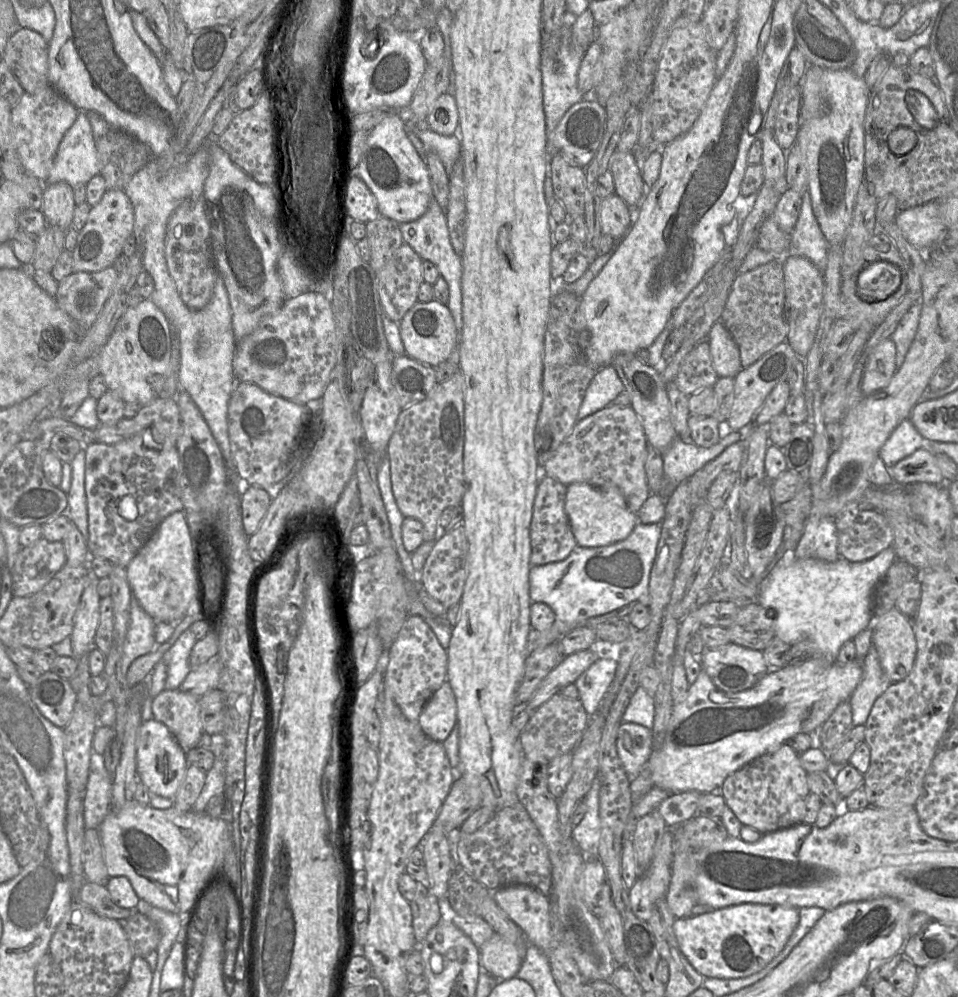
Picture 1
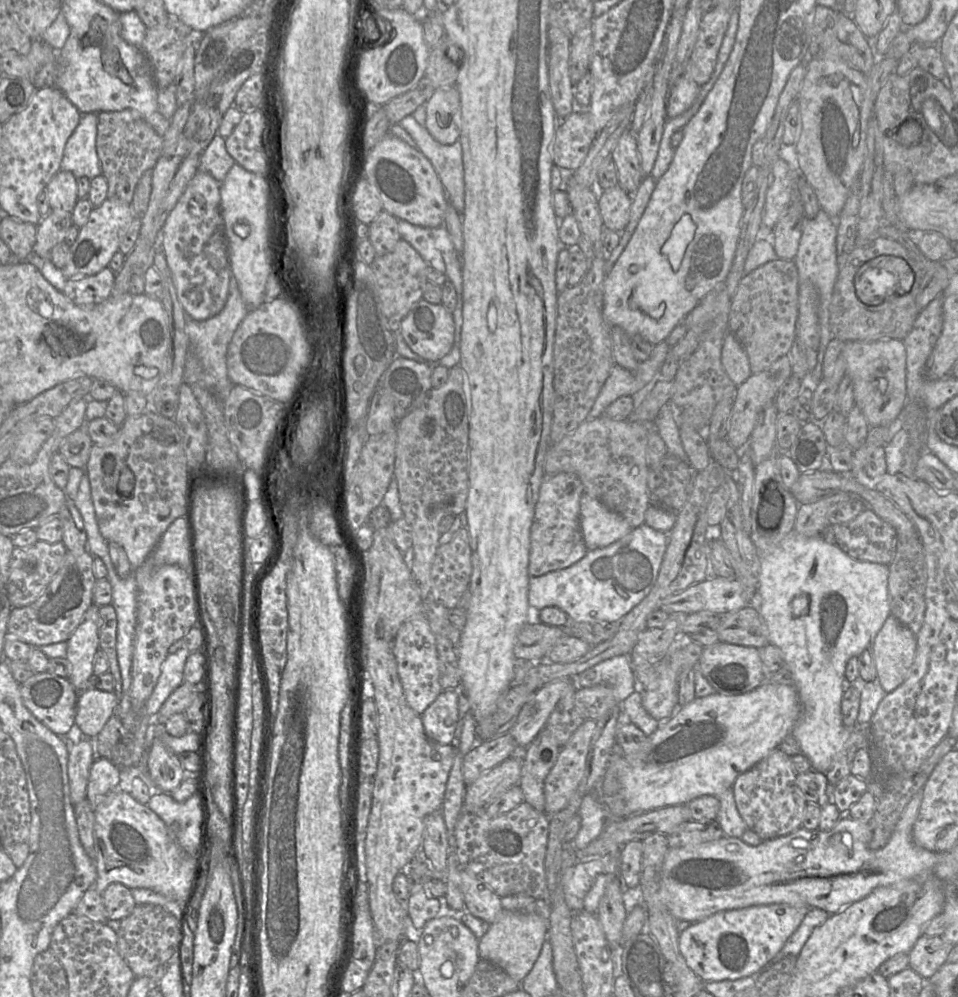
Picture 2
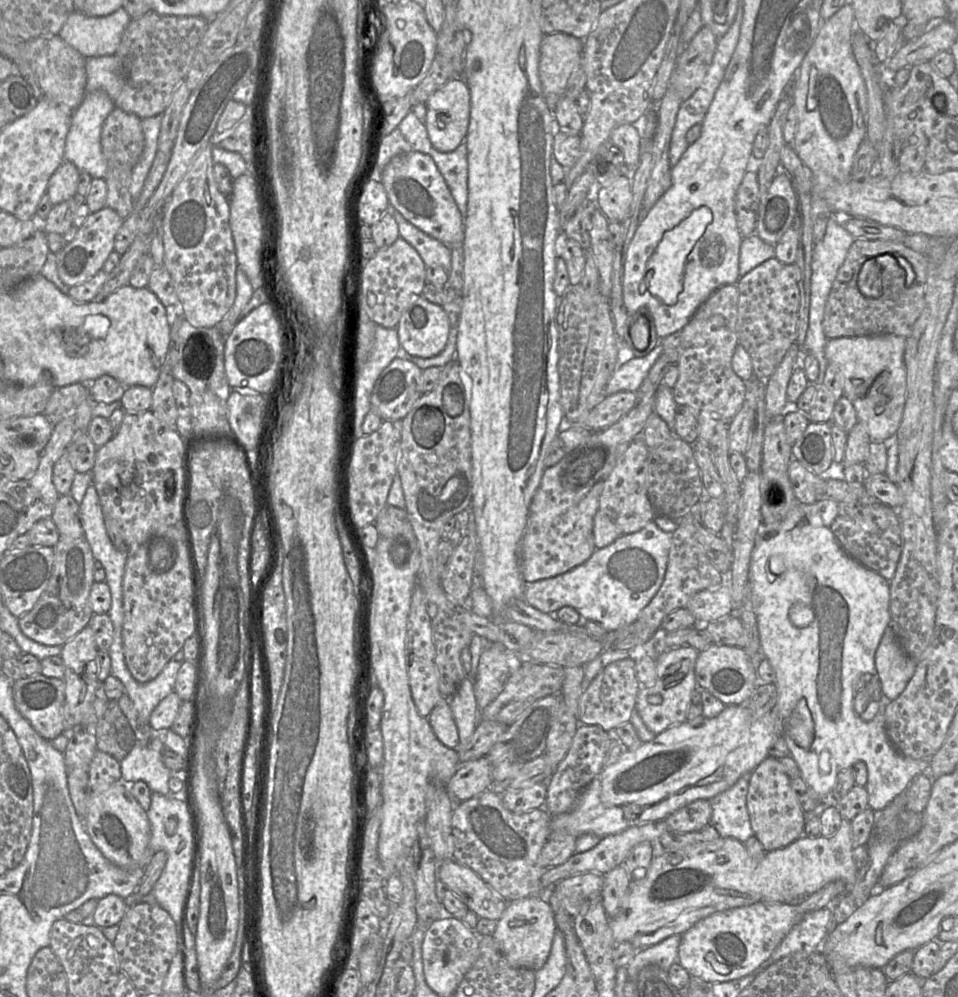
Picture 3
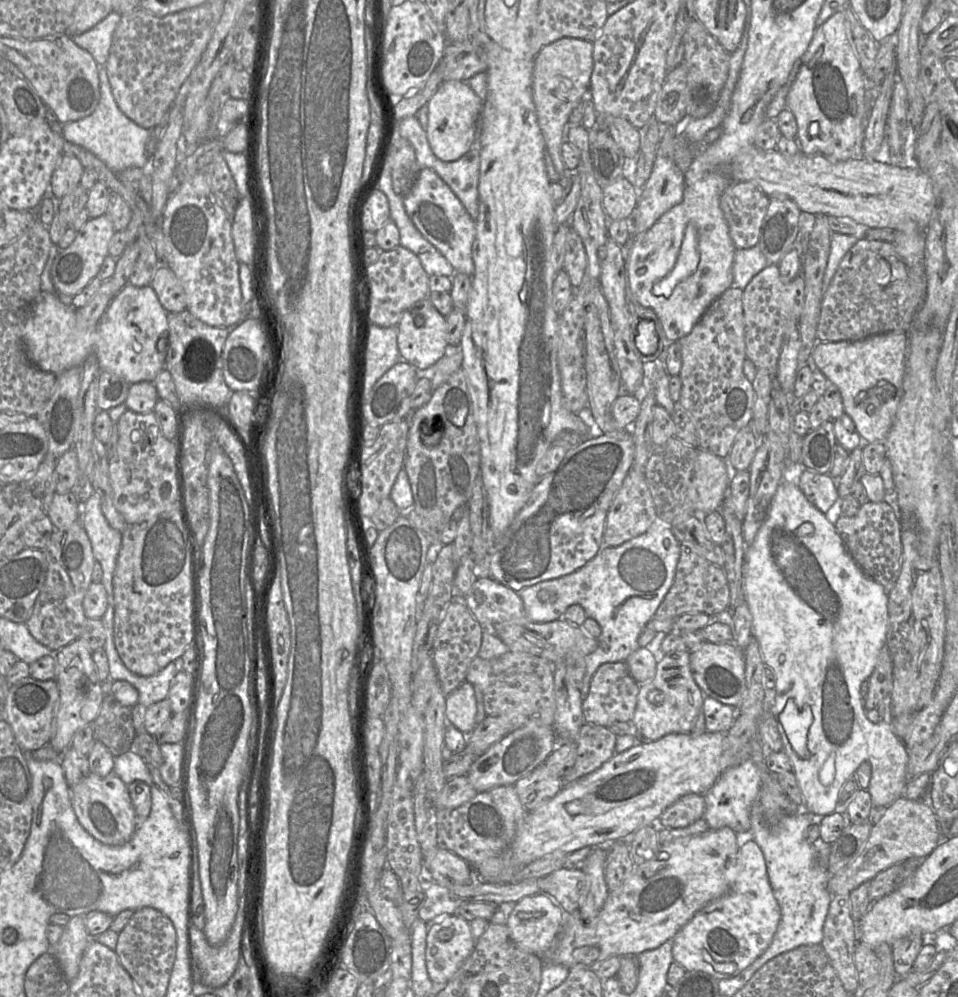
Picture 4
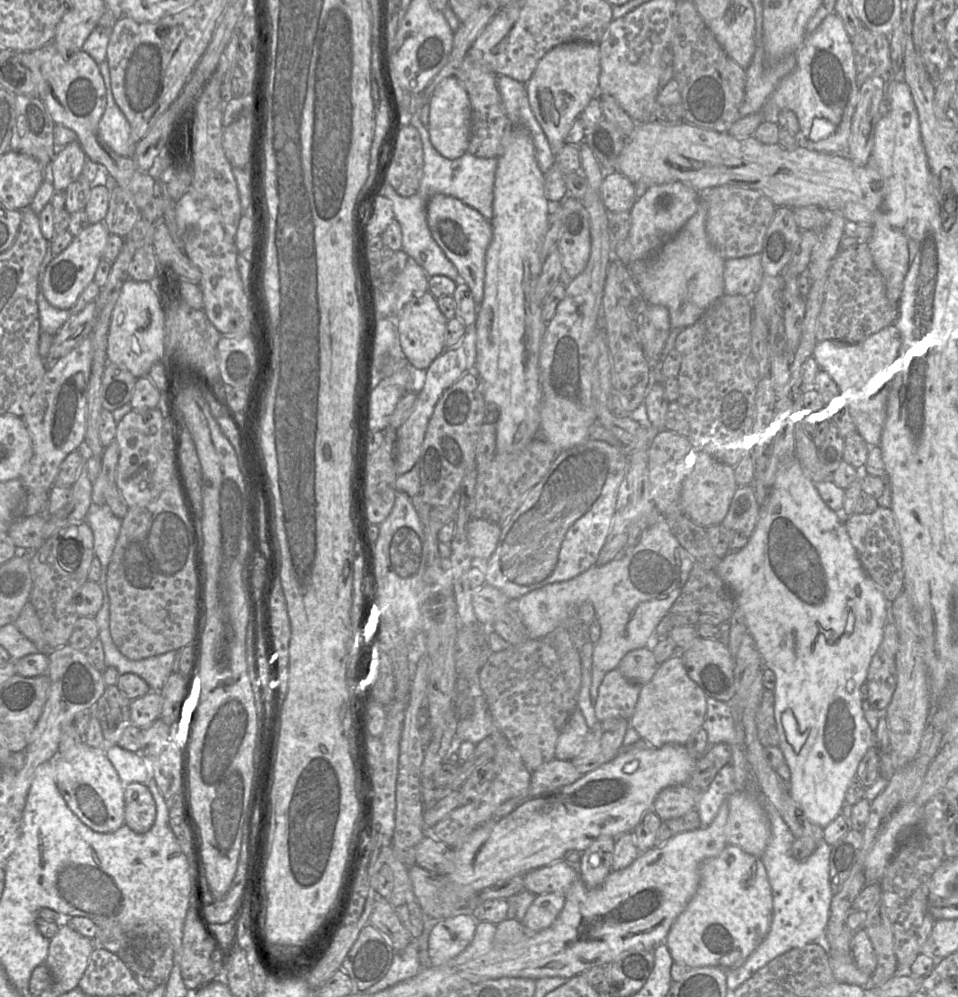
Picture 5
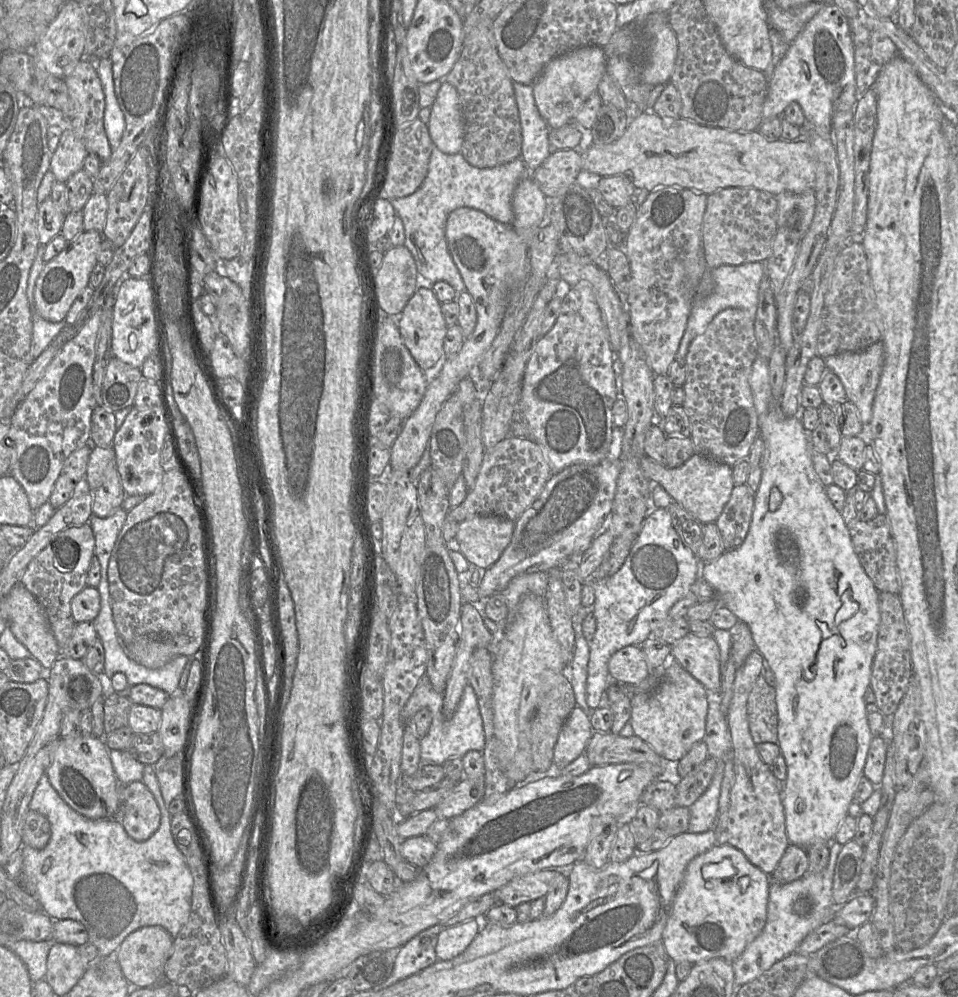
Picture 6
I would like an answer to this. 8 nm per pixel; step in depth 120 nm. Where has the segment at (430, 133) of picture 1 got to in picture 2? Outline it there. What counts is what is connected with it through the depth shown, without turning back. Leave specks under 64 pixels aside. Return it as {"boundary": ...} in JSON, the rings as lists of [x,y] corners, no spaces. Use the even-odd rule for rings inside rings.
{"boundary":[[[412,115],[405,116],[399,124],[412,136],[419,150],[433,165],[446,191],[447,201],[453,205],[458,213],[463,214],[465,208],[465,182],[463,150],[459,139],[450,145],[441,144],[435,140],[426,127],[421,126]]]}

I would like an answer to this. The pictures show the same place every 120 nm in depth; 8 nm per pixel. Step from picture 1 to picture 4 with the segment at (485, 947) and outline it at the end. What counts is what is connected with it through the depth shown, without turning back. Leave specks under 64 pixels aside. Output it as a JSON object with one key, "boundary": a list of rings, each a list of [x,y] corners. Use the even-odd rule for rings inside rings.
{"boundary":[[[538,893],[526,896],[515,903],[507,918],[506,926],[512,941],[520,949],[543,957],[554,946],[564,919],[565,913],[553,900],[544,893]]]}

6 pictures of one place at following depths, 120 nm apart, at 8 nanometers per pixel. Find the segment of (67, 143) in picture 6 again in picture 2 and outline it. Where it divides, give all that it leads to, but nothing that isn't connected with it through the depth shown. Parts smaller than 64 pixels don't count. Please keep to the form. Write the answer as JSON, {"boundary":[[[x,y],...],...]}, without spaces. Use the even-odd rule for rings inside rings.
{"boundary":[[[59,170],[45,187],[51,211],[72,213],[79,200],[77,178],[70,171]]]}

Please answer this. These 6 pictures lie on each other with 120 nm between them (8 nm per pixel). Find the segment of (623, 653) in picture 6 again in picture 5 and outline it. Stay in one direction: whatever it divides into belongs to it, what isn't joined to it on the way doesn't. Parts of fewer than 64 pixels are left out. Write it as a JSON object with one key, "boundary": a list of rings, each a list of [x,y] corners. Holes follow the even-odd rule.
{"boundary":[[[644,647],[629,651],[621,659],[617,669],[629,681],[644,685],[651,681],[658,665],[653,651]]]}

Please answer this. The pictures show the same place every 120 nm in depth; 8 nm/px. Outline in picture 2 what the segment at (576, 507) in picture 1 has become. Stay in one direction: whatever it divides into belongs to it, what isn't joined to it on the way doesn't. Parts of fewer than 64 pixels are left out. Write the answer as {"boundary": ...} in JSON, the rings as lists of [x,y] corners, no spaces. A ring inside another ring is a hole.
{"boundary":[[[585,492],[580,498],[580,524],[588,550],[607,547],[633,529],[621,515]]]}

